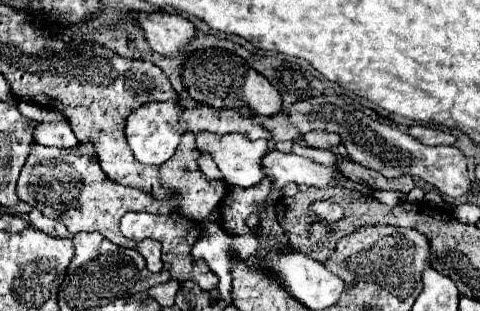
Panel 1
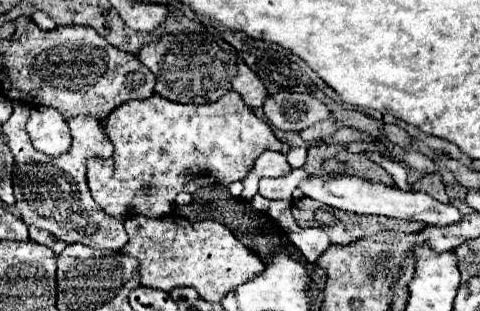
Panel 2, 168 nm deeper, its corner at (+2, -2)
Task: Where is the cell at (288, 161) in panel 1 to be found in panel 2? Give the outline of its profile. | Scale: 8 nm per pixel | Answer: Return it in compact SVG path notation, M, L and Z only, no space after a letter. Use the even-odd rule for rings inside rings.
M308 177L300 189L304 191L306 197L316 199L332 209L342 209L350 213L366 213L366 215L386 215L386 217L396 217L396 219L410 219L410 221L422 221L432 227L444 227L444 225L454 225L462 219L458 209L454 205L444 205L436 199L432 199L426 193L420 191L400 191L396 187L386 187L382 183L370 183L360 177Z

